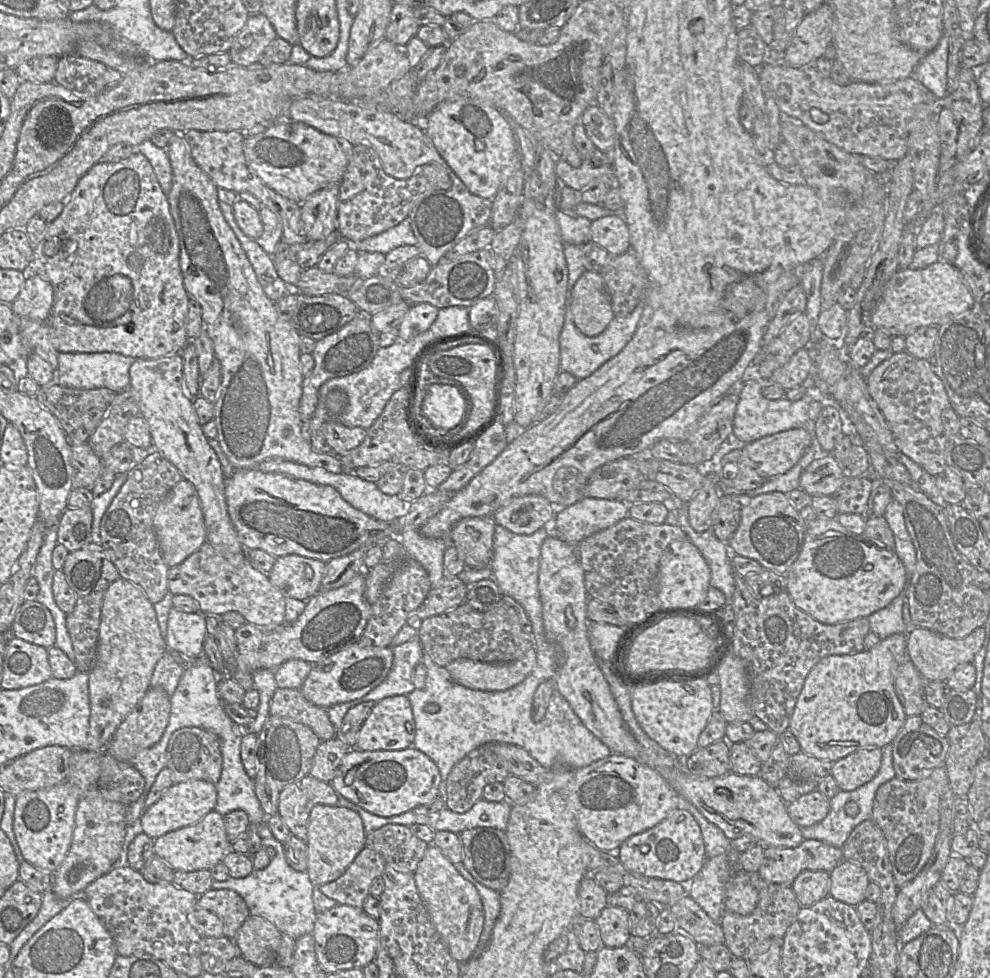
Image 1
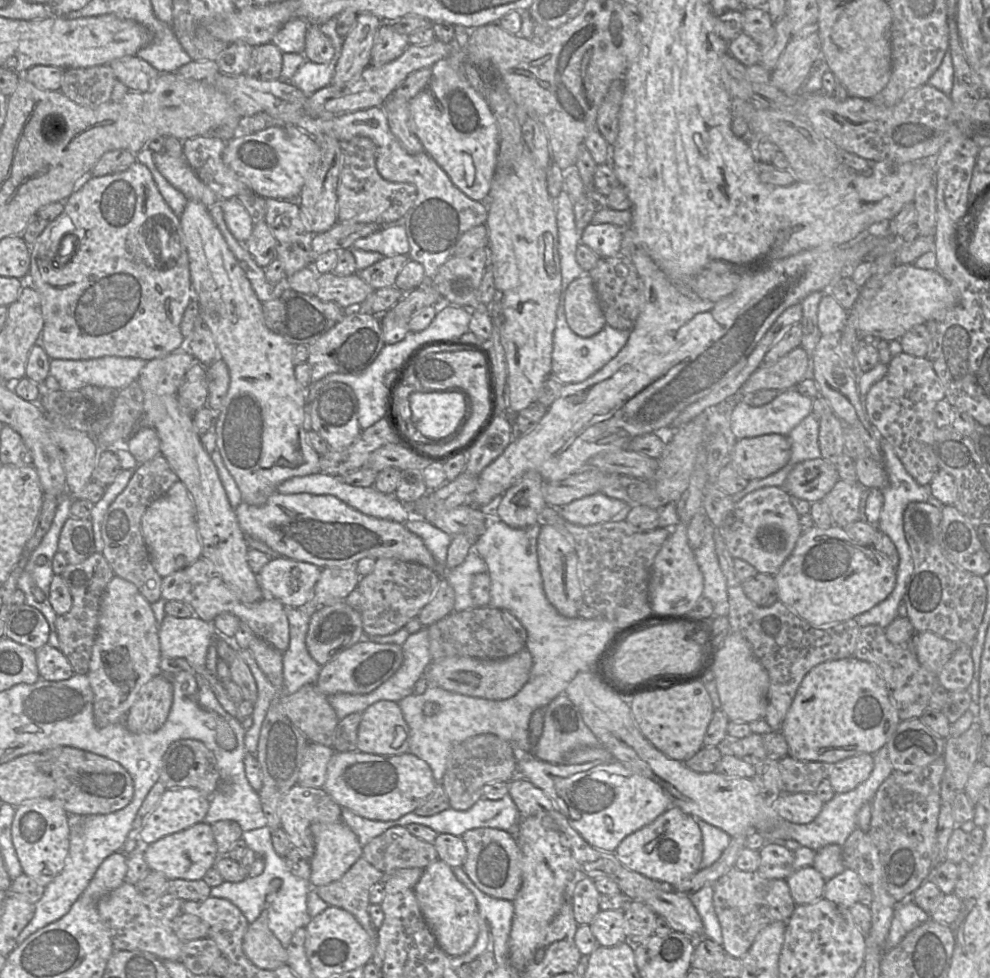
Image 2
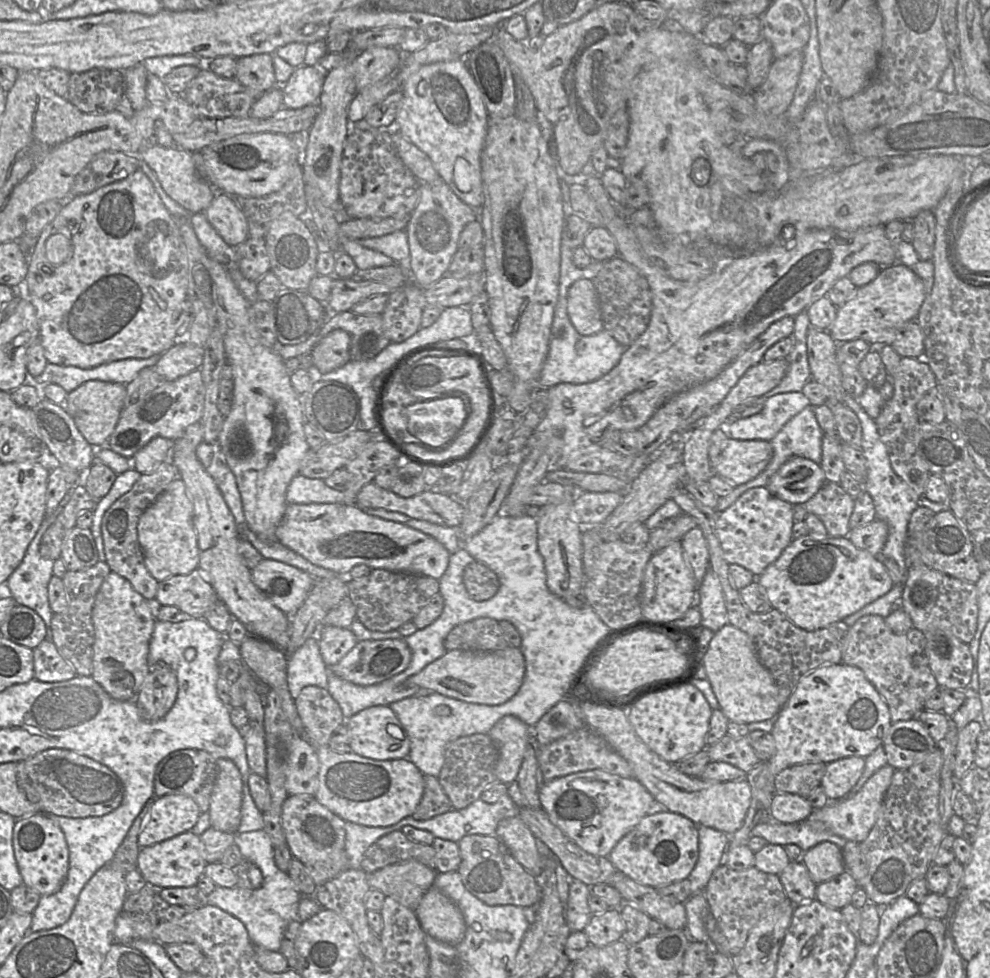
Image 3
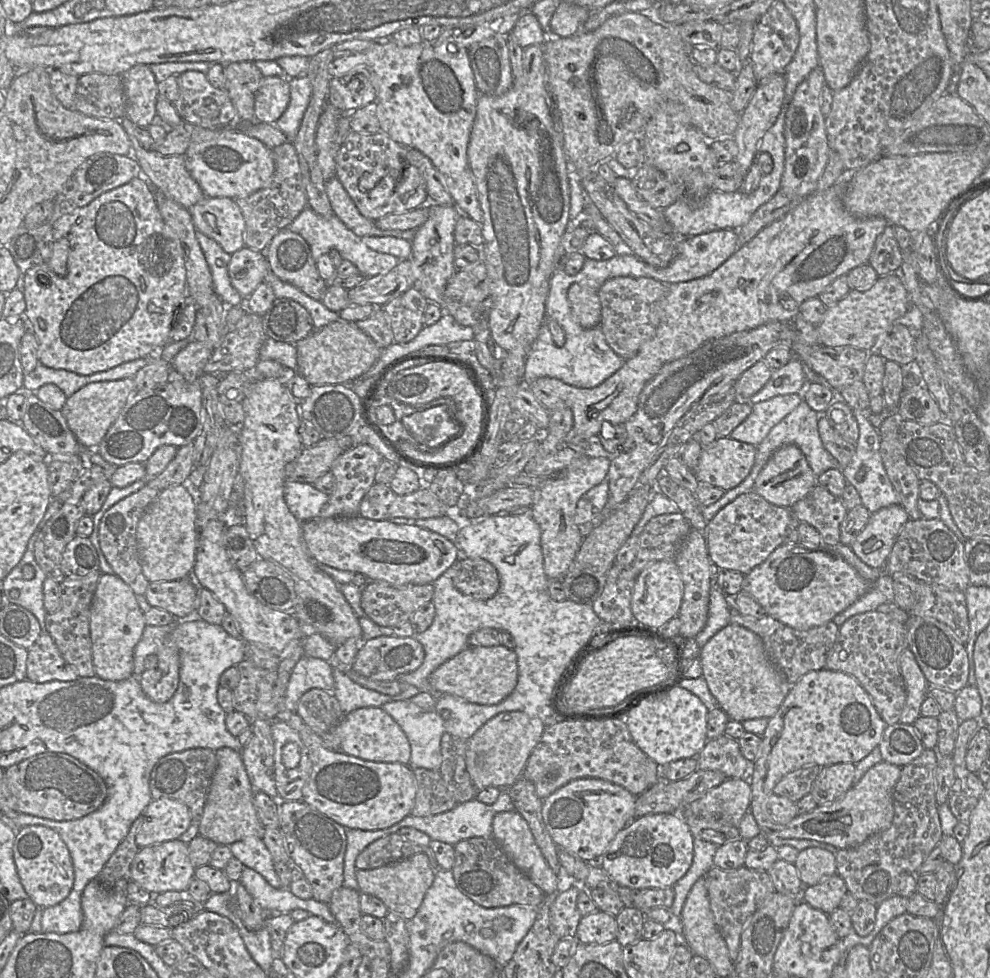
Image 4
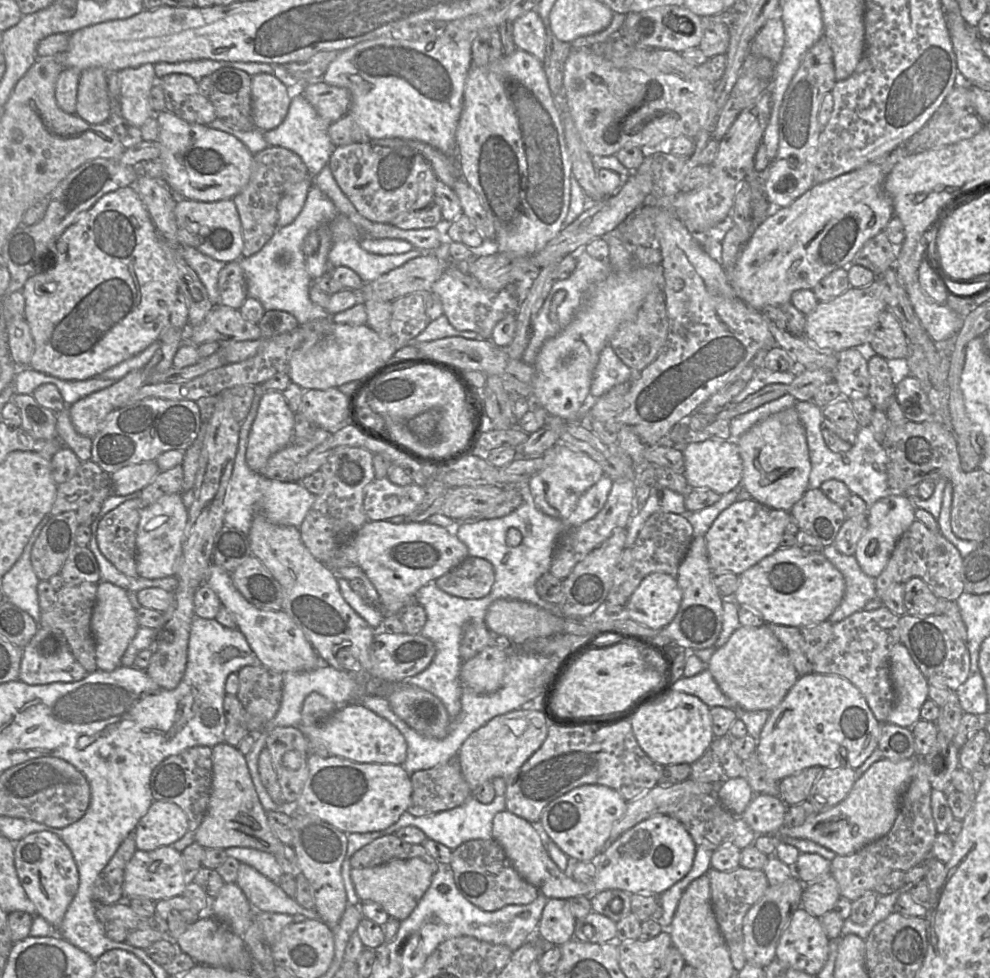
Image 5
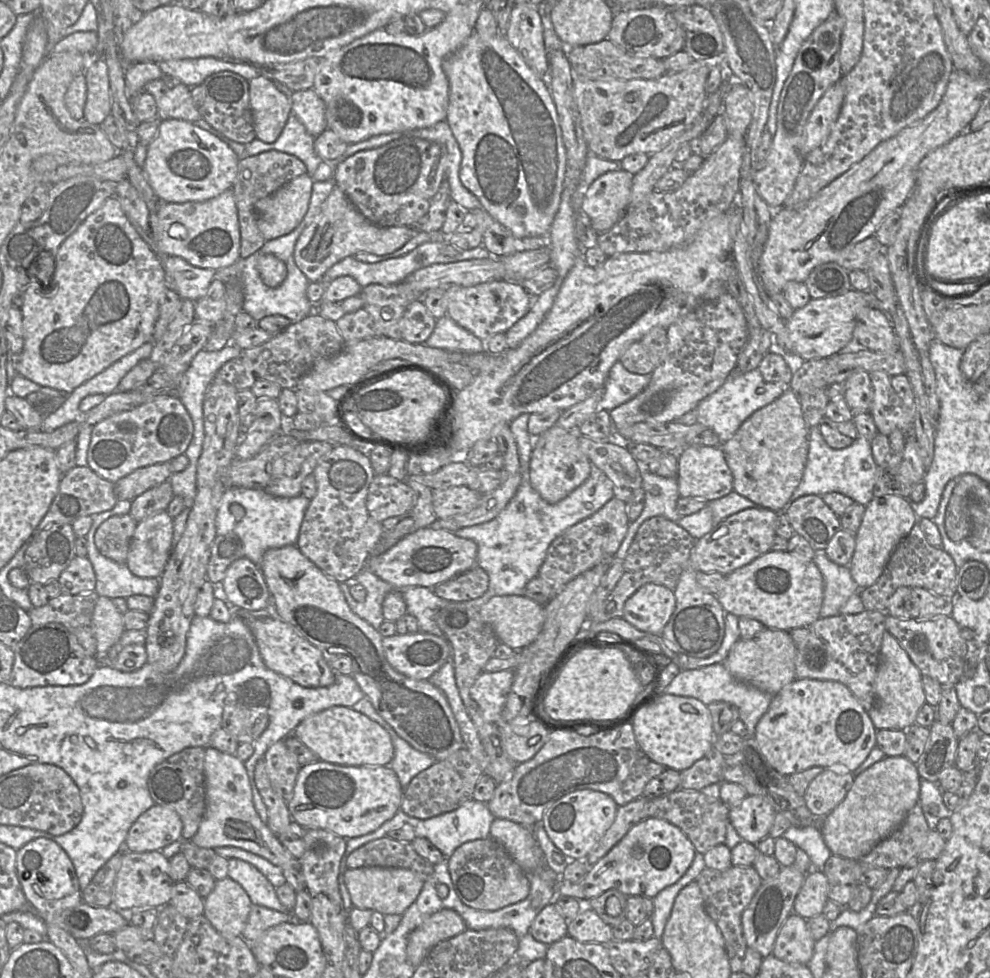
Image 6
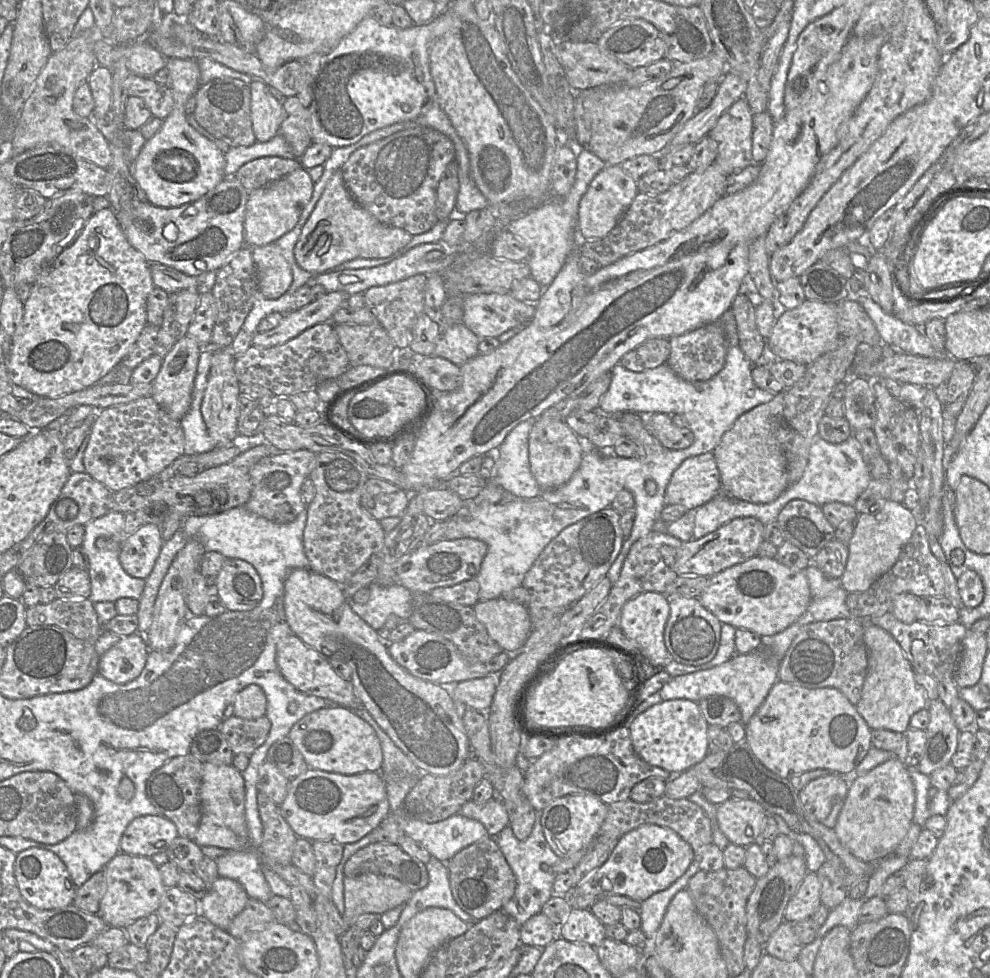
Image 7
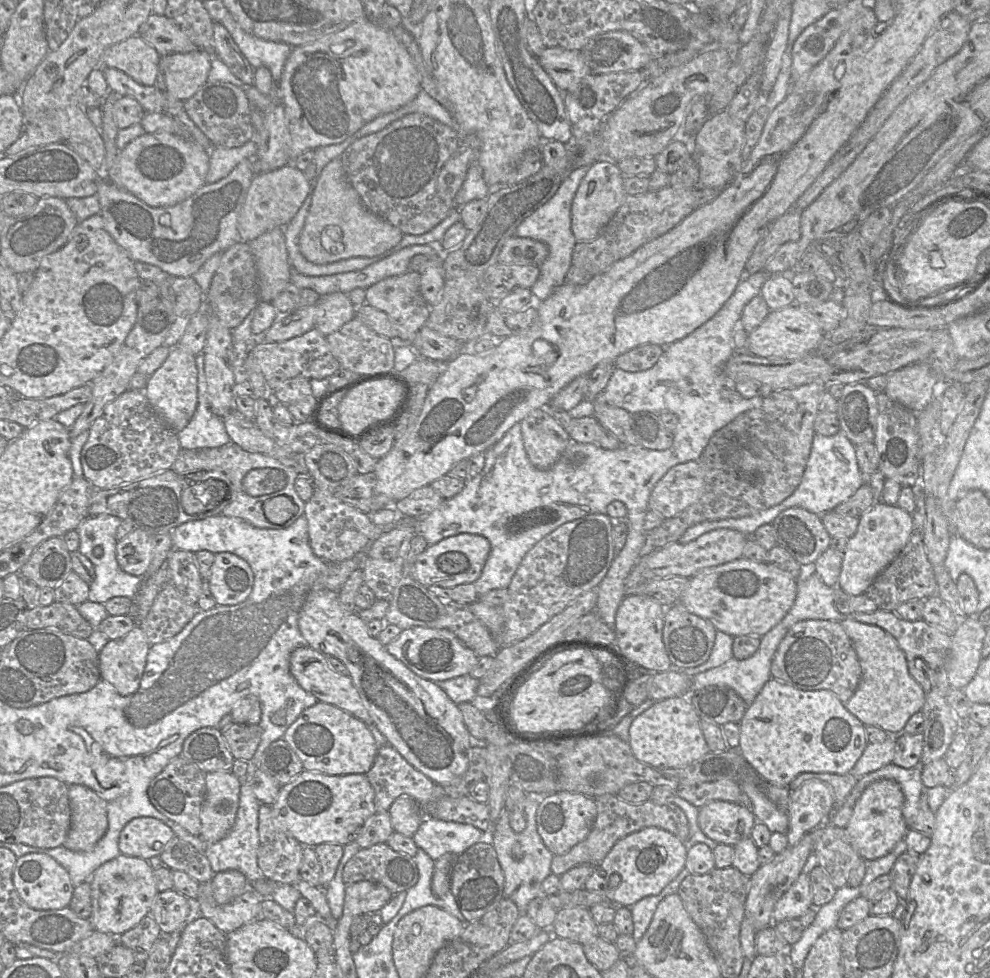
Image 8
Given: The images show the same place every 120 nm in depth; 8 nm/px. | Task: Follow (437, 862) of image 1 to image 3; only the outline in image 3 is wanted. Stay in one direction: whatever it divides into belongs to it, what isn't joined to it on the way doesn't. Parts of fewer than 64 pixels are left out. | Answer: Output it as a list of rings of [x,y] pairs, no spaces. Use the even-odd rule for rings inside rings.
[[[437,887],[425,892],[415,913],[424,932],[436,940],[457,945],[464,939],[467,926],[460,909]]]

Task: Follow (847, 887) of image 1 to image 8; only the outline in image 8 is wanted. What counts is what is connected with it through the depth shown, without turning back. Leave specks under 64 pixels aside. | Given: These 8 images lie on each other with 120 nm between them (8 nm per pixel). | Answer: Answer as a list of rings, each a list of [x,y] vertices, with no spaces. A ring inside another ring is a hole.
[[[801,873],[775,905],[772,922],[799,919],[812,905],[809,874]]]

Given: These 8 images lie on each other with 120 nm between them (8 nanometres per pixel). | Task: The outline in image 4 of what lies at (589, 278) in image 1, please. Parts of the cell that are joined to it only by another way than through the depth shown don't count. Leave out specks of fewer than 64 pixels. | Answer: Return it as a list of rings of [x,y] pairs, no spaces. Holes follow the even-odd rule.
[[[573,283],[567,292],[573,319],[582,328],[590,329],[601,324],[601,302],[596,291]]]

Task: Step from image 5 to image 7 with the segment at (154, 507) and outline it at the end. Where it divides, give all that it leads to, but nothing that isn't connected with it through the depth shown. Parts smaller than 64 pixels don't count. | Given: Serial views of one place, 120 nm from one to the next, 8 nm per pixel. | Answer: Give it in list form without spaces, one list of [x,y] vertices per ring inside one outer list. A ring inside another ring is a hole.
[[[152,523],[144,524],[122,541],[120,564],[129,575],[146,579],[162,546],[161,527]]]

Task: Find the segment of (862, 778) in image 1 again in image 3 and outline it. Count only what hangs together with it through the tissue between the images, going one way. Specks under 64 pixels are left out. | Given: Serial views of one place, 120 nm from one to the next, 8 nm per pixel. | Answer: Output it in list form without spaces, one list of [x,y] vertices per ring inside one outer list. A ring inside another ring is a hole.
[[[844,757],[826,764],[820,785],[830,801],[838,801],[848,795],[858,782],[865,767],[865,758]]]

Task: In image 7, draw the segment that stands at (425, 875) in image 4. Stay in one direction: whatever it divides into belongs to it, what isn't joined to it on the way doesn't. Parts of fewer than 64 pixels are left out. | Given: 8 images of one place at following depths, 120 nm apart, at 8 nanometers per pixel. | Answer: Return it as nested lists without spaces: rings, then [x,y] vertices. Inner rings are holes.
[[[375,873],[344,875],[343,920],[349,928],[365,913],[381,915],[405,904],[413,892],[399,880]]]

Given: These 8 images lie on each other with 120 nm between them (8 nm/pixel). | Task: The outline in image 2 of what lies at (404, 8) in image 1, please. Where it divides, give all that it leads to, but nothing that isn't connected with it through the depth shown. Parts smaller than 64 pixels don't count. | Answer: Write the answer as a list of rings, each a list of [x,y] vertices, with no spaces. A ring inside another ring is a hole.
[[[383,22],[374,37],[370,65],[382,66],[395,60],[409,45],[408,35],[397,32],[389,22]]]

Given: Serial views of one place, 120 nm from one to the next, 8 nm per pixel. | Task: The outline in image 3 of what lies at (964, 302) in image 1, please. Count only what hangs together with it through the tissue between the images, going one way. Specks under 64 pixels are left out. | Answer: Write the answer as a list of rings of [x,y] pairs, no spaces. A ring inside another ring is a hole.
[[[897,261],[882,267],[878,276],[856,292],[837,309],[834,322],[828,332],[839,344],[862,339],[870,344],[892,344],[897,331],[907,322],[917,318],[927,296],[923,280],[913,269]]]

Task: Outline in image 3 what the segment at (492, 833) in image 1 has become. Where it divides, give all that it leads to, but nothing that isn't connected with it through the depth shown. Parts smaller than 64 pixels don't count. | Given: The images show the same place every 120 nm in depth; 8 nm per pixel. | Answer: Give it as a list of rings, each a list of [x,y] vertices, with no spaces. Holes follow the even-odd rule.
[[[467,835],[457,843],[461,856],[457,871],[472,895],[489,906],[515,905],[523,909],[535,909],[542,897],[538,879],[512,856],[496,835]]]

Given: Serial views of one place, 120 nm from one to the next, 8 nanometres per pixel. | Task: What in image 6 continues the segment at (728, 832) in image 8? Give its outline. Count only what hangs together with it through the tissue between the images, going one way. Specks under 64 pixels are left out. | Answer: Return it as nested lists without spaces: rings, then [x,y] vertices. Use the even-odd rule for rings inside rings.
[[[747,795],[729,809],[729,821],[743,841],[756,845],[769,835],[775,810],[763,796]]]

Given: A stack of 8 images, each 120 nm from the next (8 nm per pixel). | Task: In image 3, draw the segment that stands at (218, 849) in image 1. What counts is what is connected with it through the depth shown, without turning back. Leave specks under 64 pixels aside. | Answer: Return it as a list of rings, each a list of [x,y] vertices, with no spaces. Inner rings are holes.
[[[192,831],[183,832],[170,839],[140,849],[136,868],[155,889],[190,887],[197,885],[204,874],[207,862],[202,856],[200,837]]]

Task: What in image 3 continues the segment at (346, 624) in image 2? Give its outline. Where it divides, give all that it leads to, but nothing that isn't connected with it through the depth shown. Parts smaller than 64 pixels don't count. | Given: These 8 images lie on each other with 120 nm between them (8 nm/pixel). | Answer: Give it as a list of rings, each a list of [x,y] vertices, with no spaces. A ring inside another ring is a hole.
[[[322,625],[317,635],[320,653],[327,667],[337,664],[359,642],[349,628]]]

